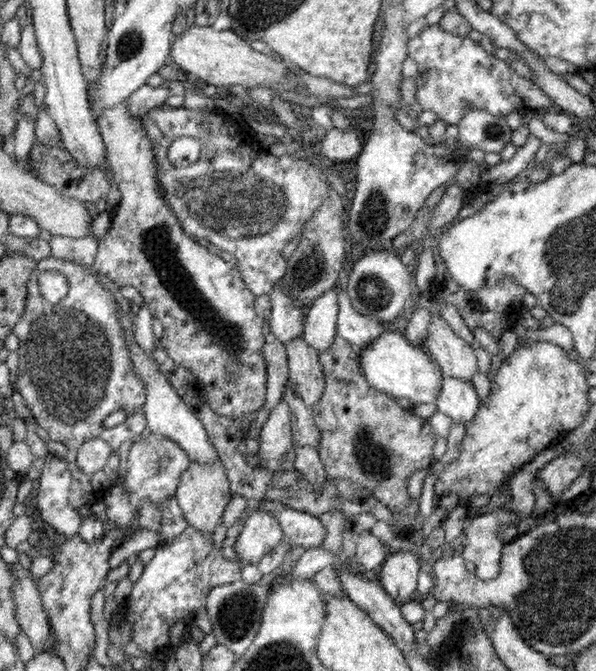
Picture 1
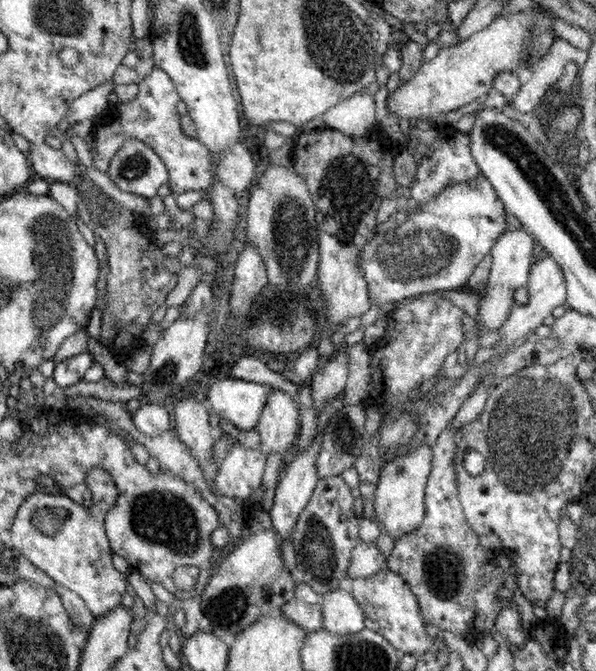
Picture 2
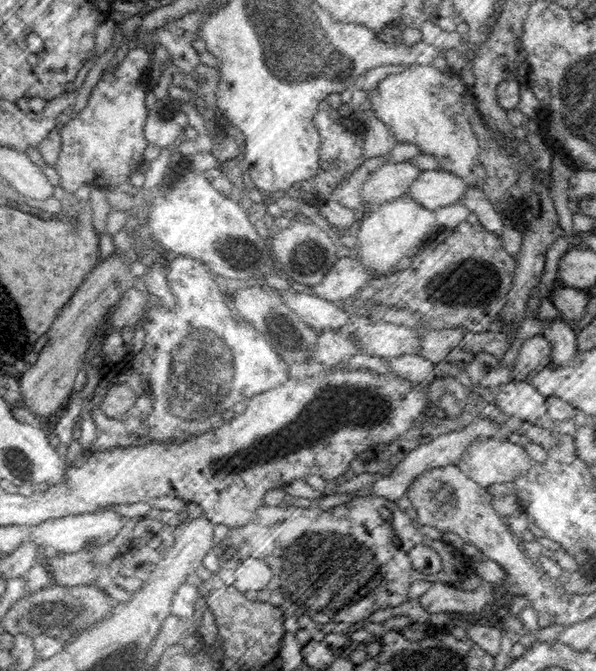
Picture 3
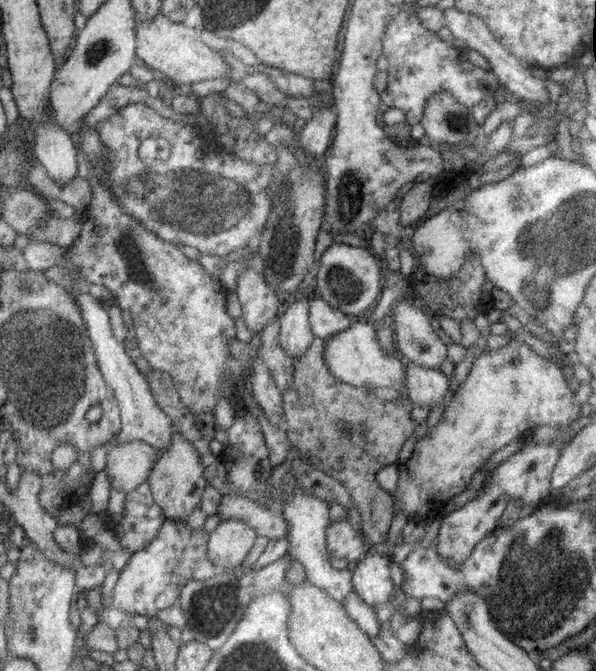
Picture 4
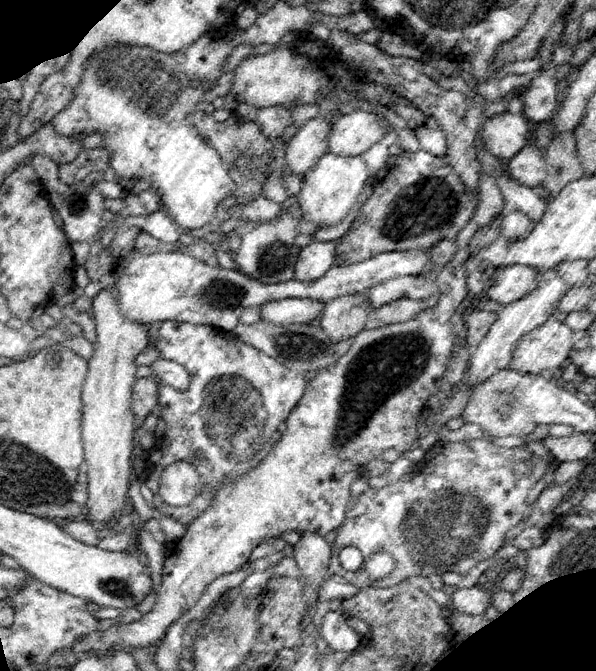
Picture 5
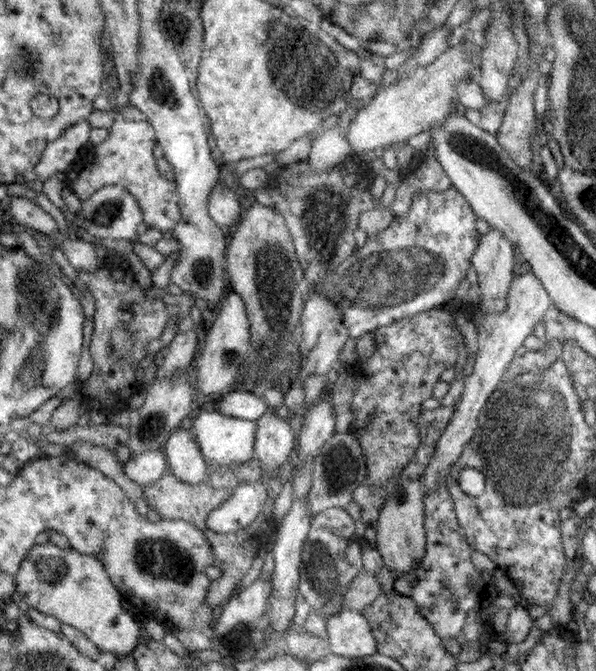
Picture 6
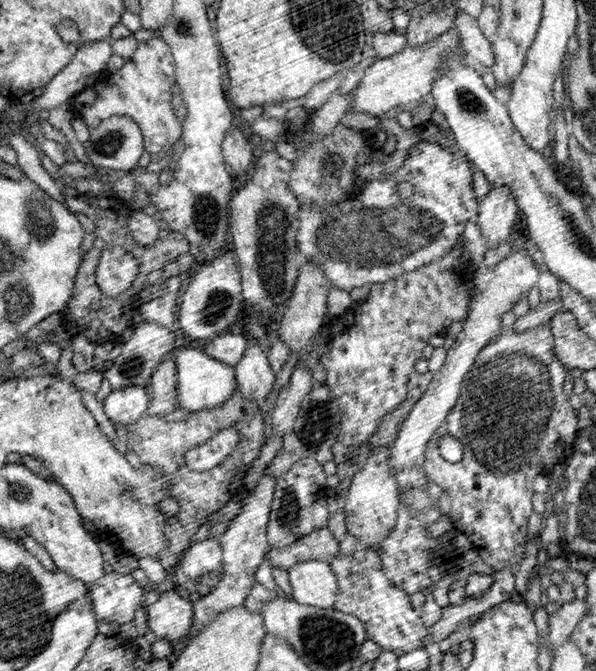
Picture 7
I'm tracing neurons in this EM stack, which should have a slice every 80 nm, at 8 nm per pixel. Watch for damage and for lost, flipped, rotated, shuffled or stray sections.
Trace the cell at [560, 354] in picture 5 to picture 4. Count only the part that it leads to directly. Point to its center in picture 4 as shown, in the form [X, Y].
[178, 481]

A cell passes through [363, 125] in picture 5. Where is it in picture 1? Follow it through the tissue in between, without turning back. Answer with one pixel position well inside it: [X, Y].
[457, 399]

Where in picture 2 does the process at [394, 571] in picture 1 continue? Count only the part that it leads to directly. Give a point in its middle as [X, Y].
[206, 655]

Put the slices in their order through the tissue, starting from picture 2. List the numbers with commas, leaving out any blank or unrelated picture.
2, 6, 7, 4, 1, 3, 5

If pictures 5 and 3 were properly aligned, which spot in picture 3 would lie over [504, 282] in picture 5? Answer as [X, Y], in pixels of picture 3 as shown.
[503, 393]

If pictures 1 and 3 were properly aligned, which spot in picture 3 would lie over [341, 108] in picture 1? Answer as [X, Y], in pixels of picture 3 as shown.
[116, 262]

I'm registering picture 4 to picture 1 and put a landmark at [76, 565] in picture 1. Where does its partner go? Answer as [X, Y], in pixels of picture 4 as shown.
[49, 567]

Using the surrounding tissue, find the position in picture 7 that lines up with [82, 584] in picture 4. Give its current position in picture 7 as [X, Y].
[461, 626]

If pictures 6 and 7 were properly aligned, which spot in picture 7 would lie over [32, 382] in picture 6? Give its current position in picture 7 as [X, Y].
[20, 300]

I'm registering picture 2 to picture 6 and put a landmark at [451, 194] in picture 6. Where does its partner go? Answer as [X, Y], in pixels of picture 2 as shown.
[475, 177]

